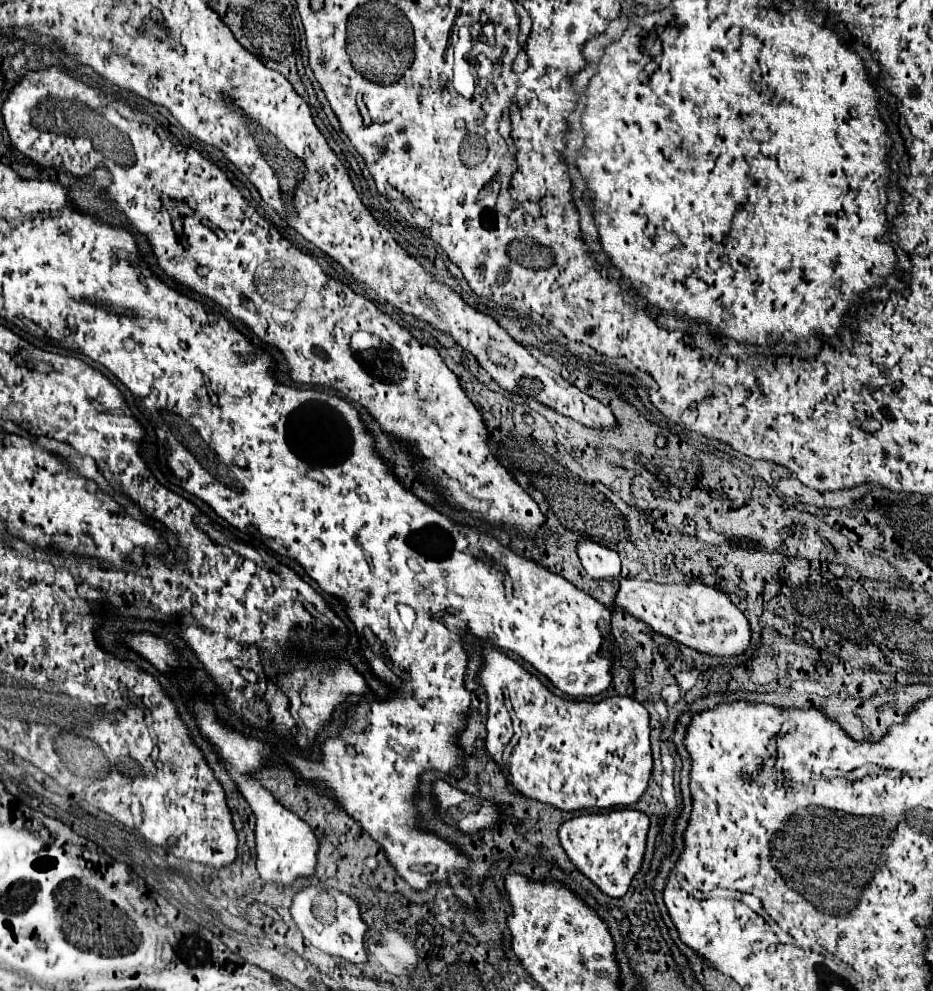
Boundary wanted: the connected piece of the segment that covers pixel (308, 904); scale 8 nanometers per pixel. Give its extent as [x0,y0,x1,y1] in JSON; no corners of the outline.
[290,885,368,963]

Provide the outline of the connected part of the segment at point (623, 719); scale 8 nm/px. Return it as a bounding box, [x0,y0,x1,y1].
[478,649,652,811]

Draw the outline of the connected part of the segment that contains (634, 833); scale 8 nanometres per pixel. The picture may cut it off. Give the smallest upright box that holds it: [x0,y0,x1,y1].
[558,809,648,897]

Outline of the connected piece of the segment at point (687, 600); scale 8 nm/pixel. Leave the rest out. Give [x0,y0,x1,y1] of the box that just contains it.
[616,579,752,657]

